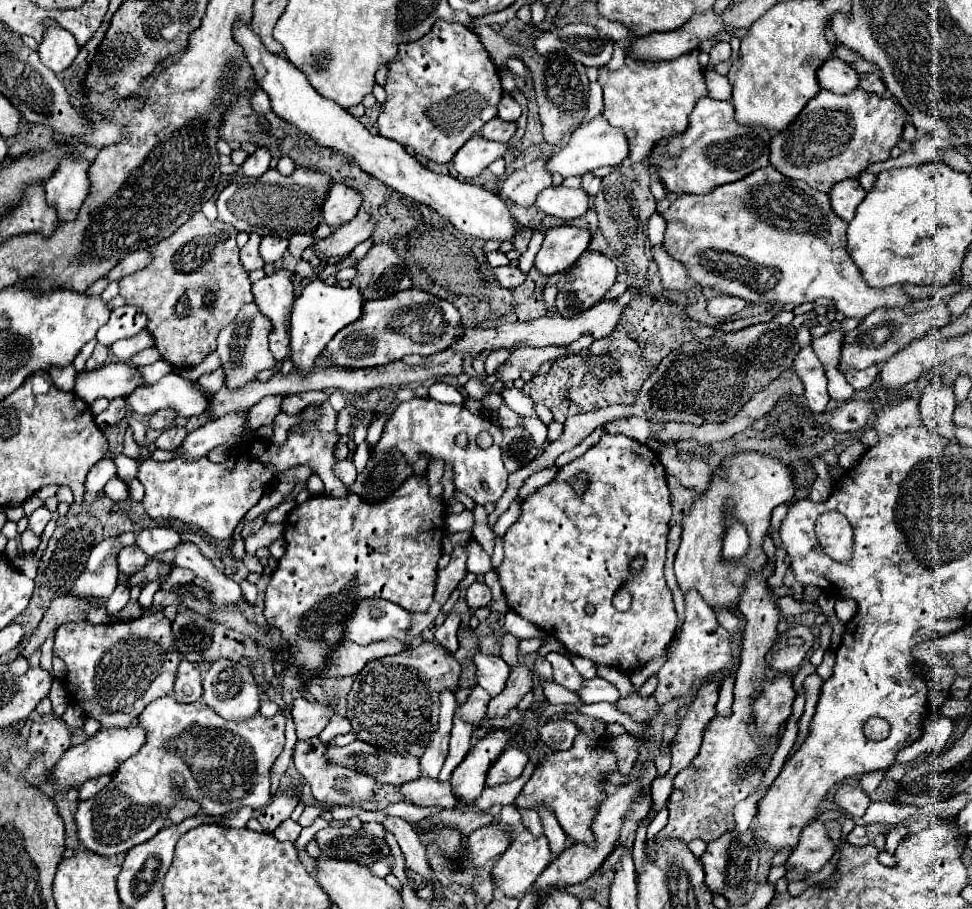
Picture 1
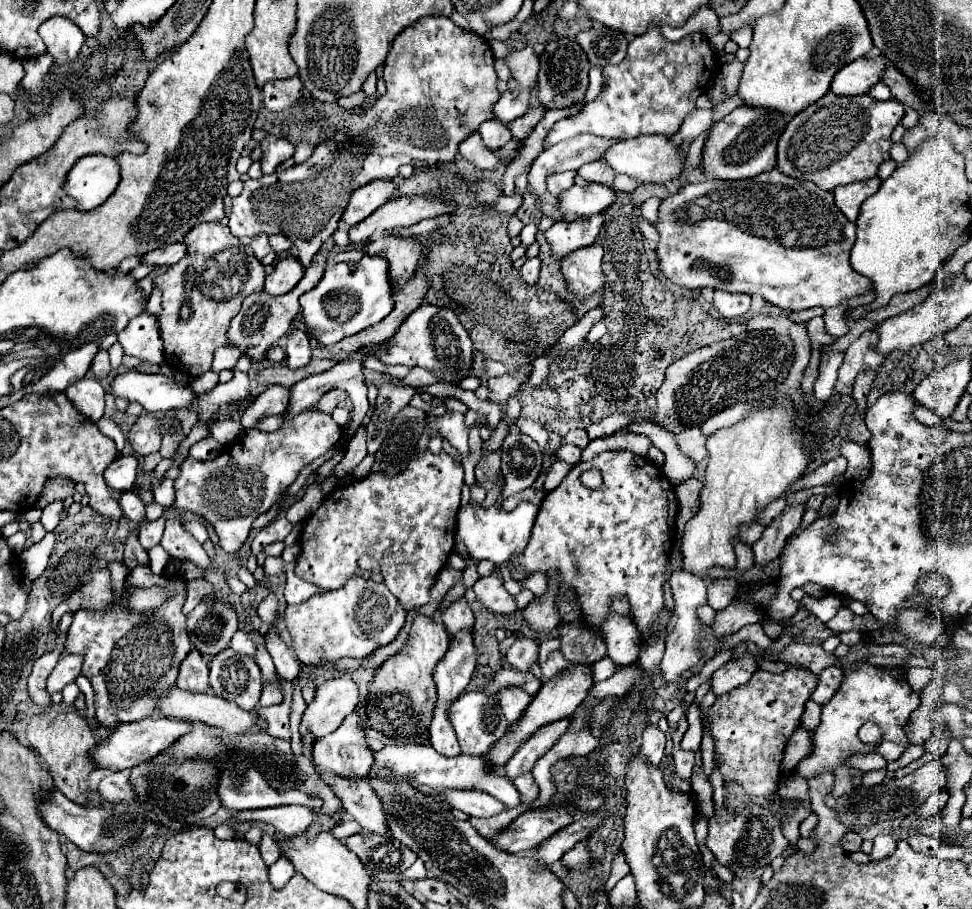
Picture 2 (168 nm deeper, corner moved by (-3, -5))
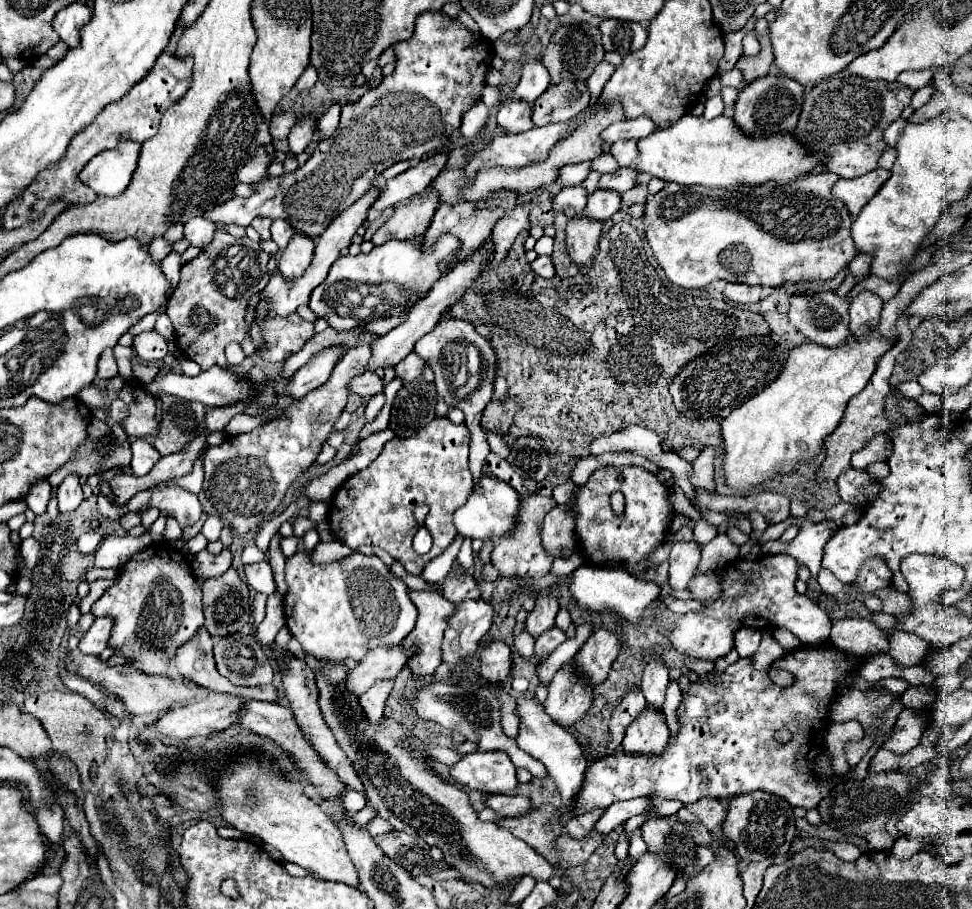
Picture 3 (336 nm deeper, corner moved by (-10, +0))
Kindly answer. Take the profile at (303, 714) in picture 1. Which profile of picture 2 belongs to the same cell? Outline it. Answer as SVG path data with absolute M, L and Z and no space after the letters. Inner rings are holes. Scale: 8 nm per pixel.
M348 674L322 682L318 686L318 694L308 704L302 716L300 734L312 732L316 738L322 738L334 732L342 724L342 720L356 708L358 696L358 684Z

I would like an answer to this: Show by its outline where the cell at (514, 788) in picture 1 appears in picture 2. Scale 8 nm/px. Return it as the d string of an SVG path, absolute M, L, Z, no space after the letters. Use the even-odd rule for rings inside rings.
M448 790L446 798L452 808L458 808L474 818L490 818L504 810L504 804L500 804L494 796L478 790Z

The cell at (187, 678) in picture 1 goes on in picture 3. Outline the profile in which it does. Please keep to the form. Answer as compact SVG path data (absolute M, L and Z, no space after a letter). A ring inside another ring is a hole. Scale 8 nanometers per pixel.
M201 627L201 631L197 631L197 635L181 645L181 649L177 649L177 657L175 657L175 665L177 665L177 671L205 687L205 689L211 689L215 693L229 693L229 695L235 695L235 697L241 697L243 701L249 701L249 699L261 699L261 701L277 701L277 691L273 685L269 687L261 687L261 691L249 691L245 687L237 687L233 683L229 683L225 677L221 677L215 669L215 661L213 661L213 639L211 635L205 631L205 627Z

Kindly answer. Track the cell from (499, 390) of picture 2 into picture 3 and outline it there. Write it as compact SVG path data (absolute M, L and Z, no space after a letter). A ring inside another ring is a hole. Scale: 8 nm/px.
M507 395L503 401L499 399L491 399L483 411L483 419L481 423L489 429L489 431L495 431L499 435L507 433L507 429L511 427L513 423L513 417L515 417L515 401L511 399L511 395Z

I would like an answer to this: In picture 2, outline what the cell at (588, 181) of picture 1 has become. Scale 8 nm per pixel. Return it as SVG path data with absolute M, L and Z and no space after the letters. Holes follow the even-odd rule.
M596 160L596 162L584 164L578 170L578 174L588 178L590 182L600 182L600 184L608 184L608 186L612 184L612 178L614 178L614 170L604 160Z

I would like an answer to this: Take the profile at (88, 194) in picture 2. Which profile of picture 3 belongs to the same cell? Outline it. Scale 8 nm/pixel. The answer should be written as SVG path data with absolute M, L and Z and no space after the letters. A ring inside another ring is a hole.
M121 143L121 147L95 155L79 175L81 183L103 197L121 195L127 189L137 167L139 149L139 143Z

